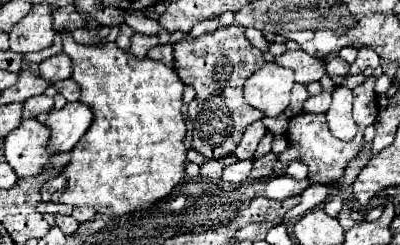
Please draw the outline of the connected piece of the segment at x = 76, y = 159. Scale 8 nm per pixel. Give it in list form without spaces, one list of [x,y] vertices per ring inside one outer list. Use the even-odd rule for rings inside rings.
[[[69,32],[61,34],[63,52],[73,62],[71,78],[81,86],[79,102],[93,110],[93,124],[85,136],[71,150],[71,162],[63,168],[67,178],[67,188],[59,196],[59,202],[71,206],[93,206],[101,214],[121,216],[137,208],[151,206],[173,192],[173,188],[183,180],[185,158],[185,120],[183,120],[183,82],[177,72],[159,60],[137,58],[131,52],[121,50],[115,42],[105,42],[101,46],[83,46],[73,40]]]

